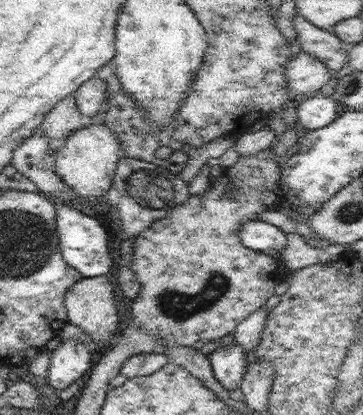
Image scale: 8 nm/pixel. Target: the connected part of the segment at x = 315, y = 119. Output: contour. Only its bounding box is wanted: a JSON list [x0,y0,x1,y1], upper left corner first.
[297,94,340,131]

